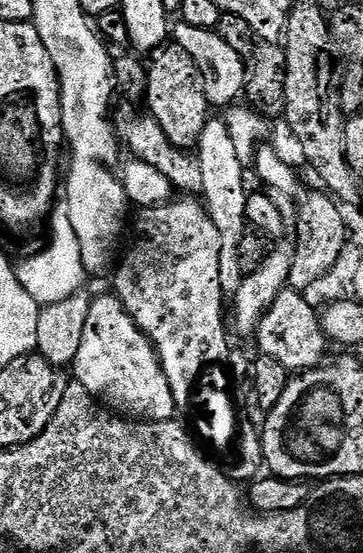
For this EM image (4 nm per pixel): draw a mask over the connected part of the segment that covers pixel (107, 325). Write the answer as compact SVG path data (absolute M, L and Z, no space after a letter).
M114 295L100 298L97 296L93 300L90 315L86 315L86 331L82 331L82 347L78 347L78 355L70 369L74 374L74 380L82 383L82 387L86 387L86 391L90 391L92 397L125 418L170 421L177 416L178 403L170 391L170 383L166 383L166 375L160 366L156 348Z

